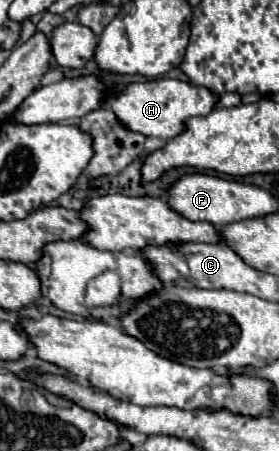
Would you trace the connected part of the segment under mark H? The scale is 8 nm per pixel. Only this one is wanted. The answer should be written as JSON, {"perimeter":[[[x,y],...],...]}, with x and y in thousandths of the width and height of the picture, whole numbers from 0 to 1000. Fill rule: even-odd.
{"perimeter":[[[548,175],[520,184],[419,188],[419,197],[434,197],[434,206],[419,206],[391,233],[405,237],[405,251],[419,251],[427,268],[491,295],[591,313],[656,295],[677,259],[749,255],[785,224],[785,211],[756,206],[742,193],[706,193],[642,175]]]}

